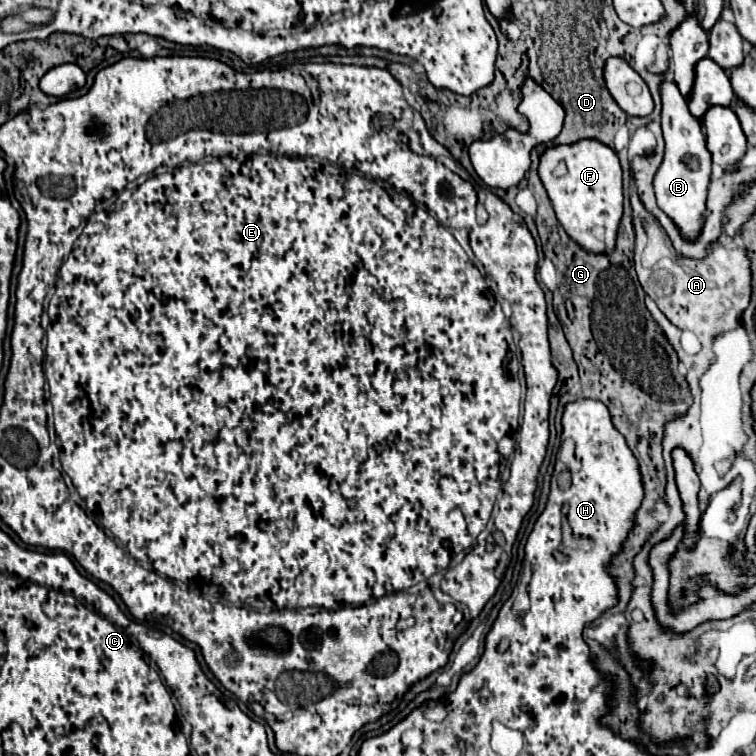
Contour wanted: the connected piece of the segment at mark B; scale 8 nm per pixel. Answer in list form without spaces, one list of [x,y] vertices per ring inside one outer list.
[[[661,81],[661,129],[665,137],[665,159],[655,175],[655,197],[657,205],[677,223],[681,233],[689,239],[695,239],[703,225],[705,195],[711,175],[711,153],[705,145],[705,135],[699,119],[691,115],[685,97],[675,87],[675,81]]]

